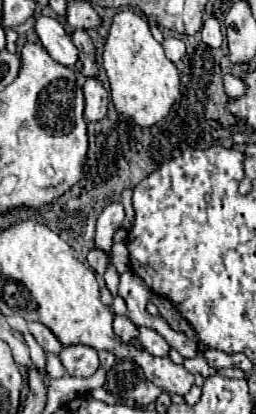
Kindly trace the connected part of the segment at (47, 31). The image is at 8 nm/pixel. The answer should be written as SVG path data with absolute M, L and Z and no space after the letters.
M38 17L36 33L38 33L44 49L56 63L60 63L68 69L76 67L80 53L78 53L76 45L72 43L72 39L66 35L60 21L56 21L52 17Z

